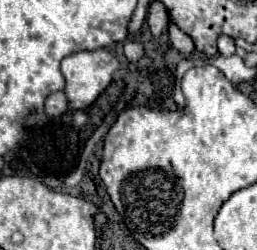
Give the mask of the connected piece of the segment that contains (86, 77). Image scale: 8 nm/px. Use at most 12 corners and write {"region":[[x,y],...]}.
{"region":[[108,49],[62,59],[70,109],[86,109],[110,85]]}

